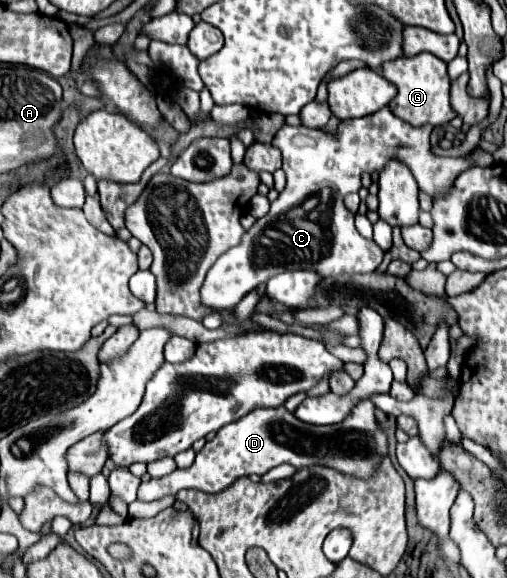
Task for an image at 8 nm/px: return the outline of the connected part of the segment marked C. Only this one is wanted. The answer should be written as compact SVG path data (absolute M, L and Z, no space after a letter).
M387 106L377 110L375 114L363 116L363 118L351 118L343 120L337 128L337 134L325 134L323 130L311 130L305 126L287 126L283 124L279 132L273 138L273 146L277 146L283 152L283 170L287 174L287 186L279 194L275 202L271 202L271 210L259 218L241 238L241 244L227 250L217 258L217 262L211 266L211 270L205 276L205 282L201 286L201 300L205 306L213 308L225 308L235 306L245 294L255 290L259 284L265 284L271 276L285 270L313 270L321 276L337 276L337 274L367 274L375 272L377 266L383 260L383 250L373 242L363 238L357 228L353 226L353 214L345 208L345 196L351 192L359 192L361 188L361 174L367 170L383 170L383 166L391 158L403 160L409 170L413 172L419 188L427 192L429 196L435 196L439 192L445 192L455 176L459 176L463 170L471 168L473 162L469 156L457 156L457 158L443 158L431 154L429 146L429 134L433 126L411 126L403 120L399 120Z

